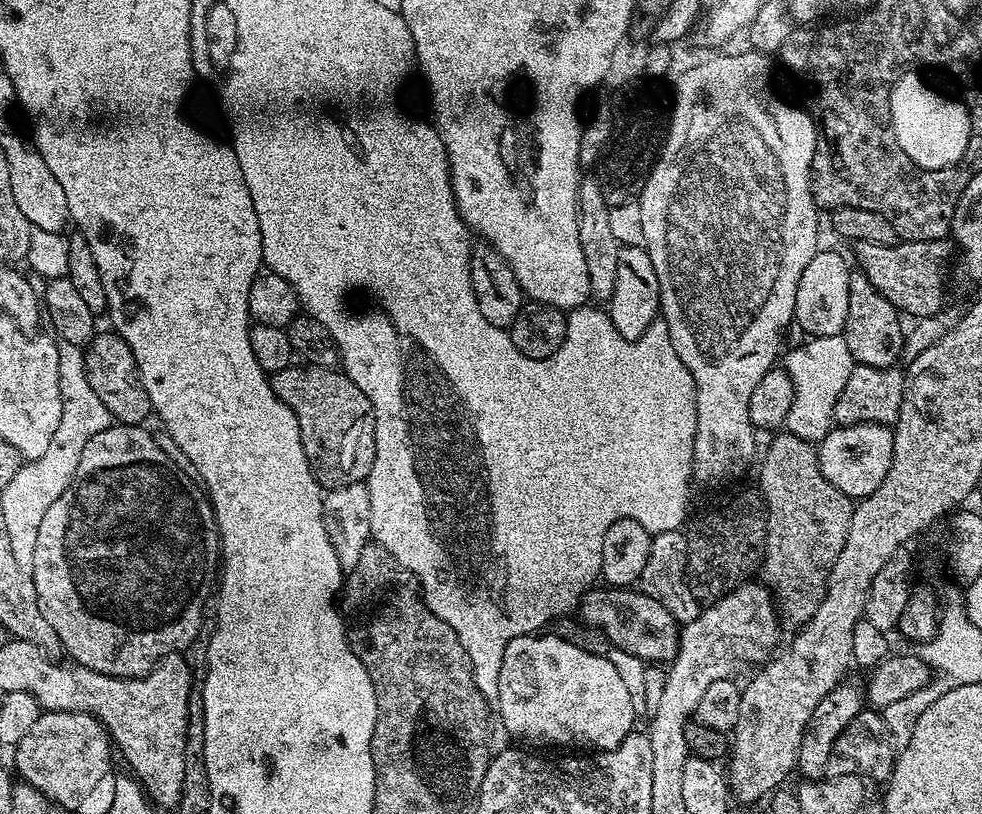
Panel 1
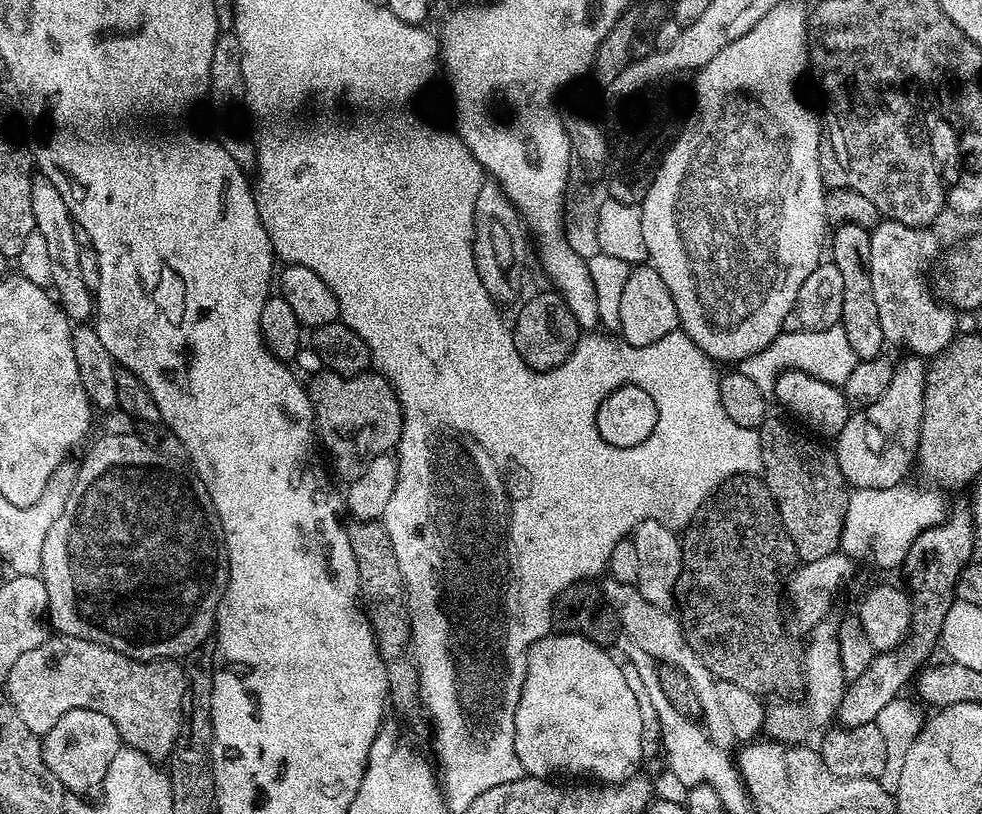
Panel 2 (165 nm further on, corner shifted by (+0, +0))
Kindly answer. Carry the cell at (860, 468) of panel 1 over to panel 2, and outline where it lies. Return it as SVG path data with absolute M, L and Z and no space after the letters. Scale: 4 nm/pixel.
M911 354L903 357L901 364L895 365L892 374L892 385L868 408L853 411L845 422L840 434L835 437L834 453L845 481L852 483L853 489L858 488L895 488L904 479L911 468L914 468L916 447L920 441L920 419L924 413L924 374L926 364L919 356Z

